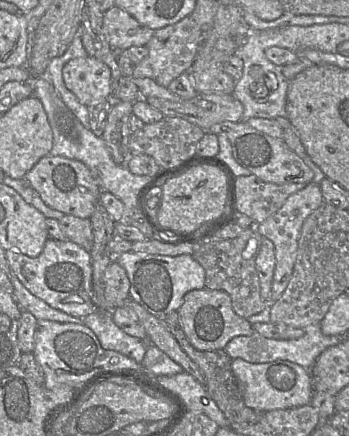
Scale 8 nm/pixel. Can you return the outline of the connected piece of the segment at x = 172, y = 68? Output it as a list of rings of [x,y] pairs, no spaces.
[[[190,16],[175,24],[155,30],[152,38],[145,45],[148,48],[148,55],[135,66],[132,78],[150,78],[158,85],[167,88],[180,74],[190,72],[201,42],[200,27]]]

